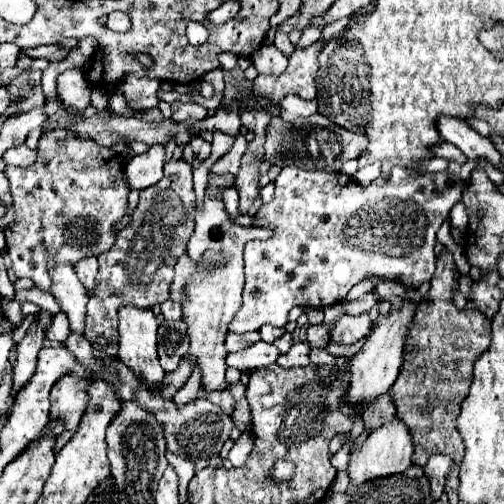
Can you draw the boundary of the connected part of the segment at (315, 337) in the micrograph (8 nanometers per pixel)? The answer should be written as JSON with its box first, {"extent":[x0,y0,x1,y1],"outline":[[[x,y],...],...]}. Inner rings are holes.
{"extent":[307,324,329,348],"outline":[[[317,324],[317,326],[309,326],[307,330],[307,340],[311,348],[327,348],[329,344],[329,326],[327,324]]]}

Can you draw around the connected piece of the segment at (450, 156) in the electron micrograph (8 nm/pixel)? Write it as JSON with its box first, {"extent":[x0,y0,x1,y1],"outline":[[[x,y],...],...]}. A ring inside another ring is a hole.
{"extent":[433,142,467,164],"outline":[[[443,142],[443,144],[439,144],[433,152],[437,152],[437,156],[439,158],[445,158],[445,160],[455,160],[457,164],[465,164],[467,162],[467,156],[457,148],[457,146],[453,146],[453,144],[449,144],[449,142]]]}

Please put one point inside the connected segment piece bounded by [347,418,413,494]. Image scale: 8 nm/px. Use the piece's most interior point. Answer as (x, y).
(387, 451)

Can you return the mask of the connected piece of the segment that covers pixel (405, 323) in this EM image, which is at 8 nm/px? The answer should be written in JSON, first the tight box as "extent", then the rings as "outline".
{"extent":[349,300,415,406],"outline":[[[405,300],[401,310],[393,308],[389,316],[379,316],[373,334],[365,340],[363,348],[351,358],[351,364],[349,364],[349,372],[351,372],[349,402],[363,406],[363,404],[375,402],[381,394],[387,394],[391,390],[391,386],[395,384],[395,380],[399,376],[405,336],[407,336],[407,330],[411,328],[413,314],[415,314],[415,306],[409,300]]]}

